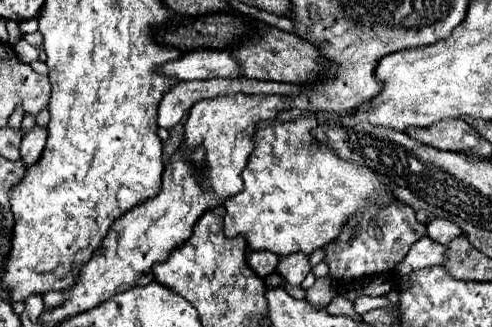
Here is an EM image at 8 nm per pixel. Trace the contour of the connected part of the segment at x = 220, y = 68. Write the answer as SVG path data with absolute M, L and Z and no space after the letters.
M193 50L181 58L165 62L157 70L163 76L177 80L205 80L205 78L235 78L241 76L241 66L227 50Z

